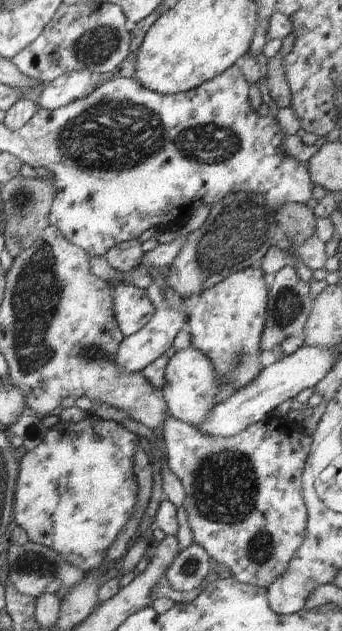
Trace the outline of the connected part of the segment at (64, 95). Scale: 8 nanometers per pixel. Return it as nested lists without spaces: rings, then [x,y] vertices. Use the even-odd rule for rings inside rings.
[[[89,70],[67,72],[46,83],[39,96],[39,107],[55,110],[75,100],[85,98],[97,86],[97,78],[93,78]]]

